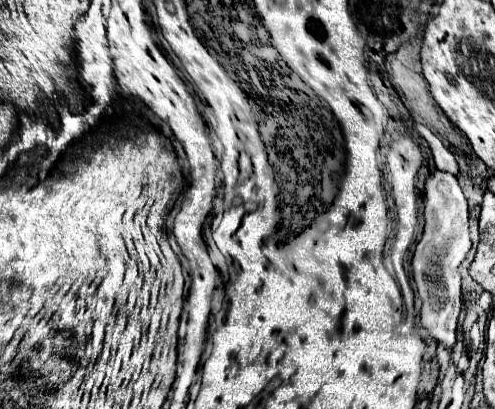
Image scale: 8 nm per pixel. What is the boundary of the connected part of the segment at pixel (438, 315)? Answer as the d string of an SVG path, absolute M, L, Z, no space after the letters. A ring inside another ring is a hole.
M434 170L426 180L424 190L424 234L416 244L412 270L414 280L418 286L418 296L422 300L420 320L426 332L446 346L448 352L456 346L456 328L458 316L462 310L462 288L460 288L460 274L458 266L464 260L466 252L470 250L470 234L468 234L468 204L458 186L456 176Z

